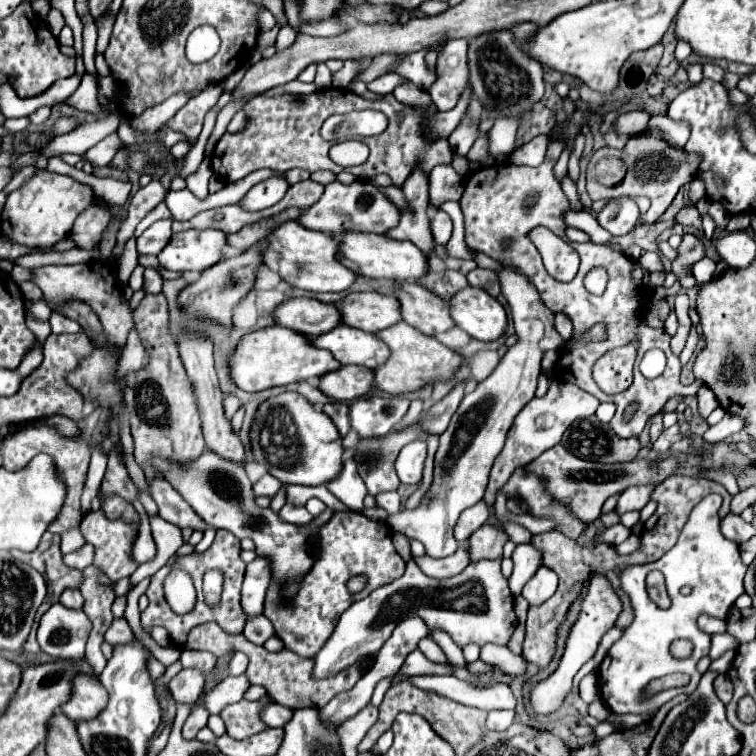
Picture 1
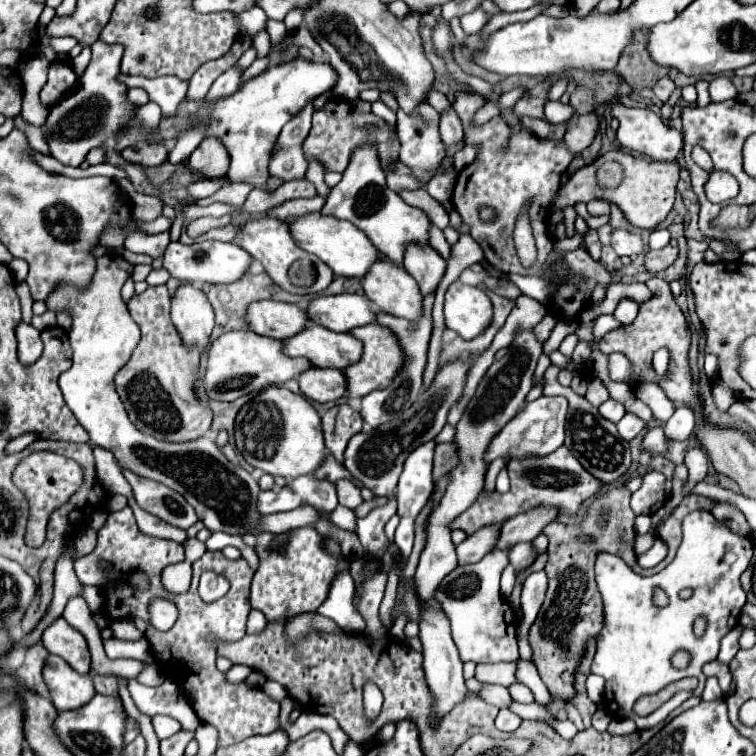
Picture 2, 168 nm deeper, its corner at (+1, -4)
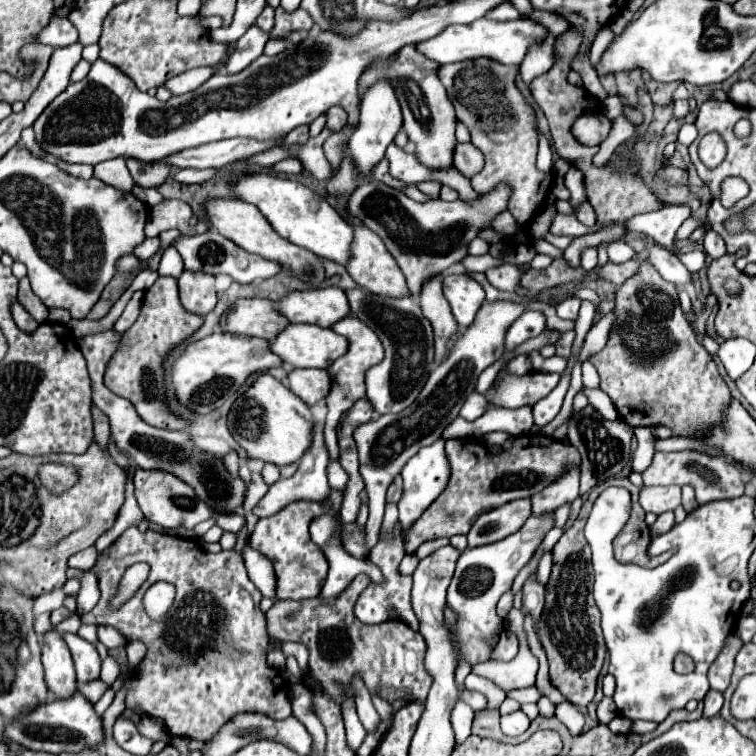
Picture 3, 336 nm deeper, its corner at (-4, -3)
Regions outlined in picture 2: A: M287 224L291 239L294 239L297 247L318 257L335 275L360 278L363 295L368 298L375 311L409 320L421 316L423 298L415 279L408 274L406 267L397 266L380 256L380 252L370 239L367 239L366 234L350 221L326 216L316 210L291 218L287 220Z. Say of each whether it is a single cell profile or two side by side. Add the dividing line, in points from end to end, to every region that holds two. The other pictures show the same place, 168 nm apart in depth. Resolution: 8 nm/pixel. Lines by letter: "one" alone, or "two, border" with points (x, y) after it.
A: two, border (380, 256), (366, 269), (361, 278)

